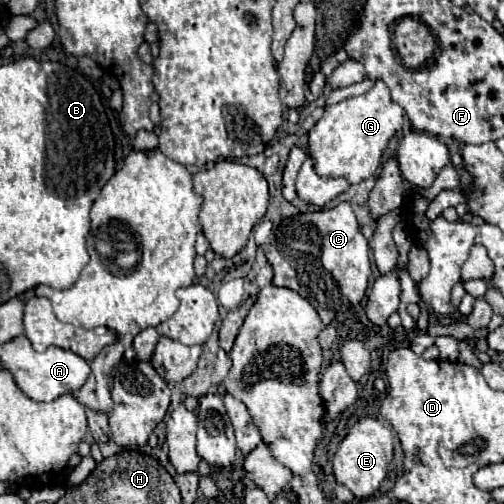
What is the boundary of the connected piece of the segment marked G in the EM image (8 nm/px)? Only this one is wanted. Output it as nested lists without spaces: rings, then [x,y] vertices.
[[[376,81],[376,85],[364,95],[326,107],[324,115],[310,131],[308,141],[308,155],[314,157],[316,173],[320,177],[344,177],[348,183],[360,183],[374,177],[390,137],[402,127],[402,121],[404,109],[392,101],[390,89],[384,81]]]

